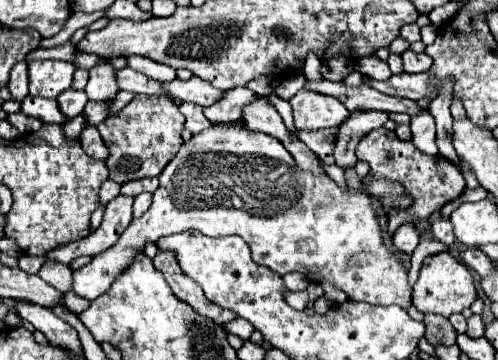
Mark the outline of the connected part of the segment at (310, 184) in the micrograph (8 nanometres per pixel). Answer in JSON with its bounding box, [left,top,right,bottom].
[71,128,411,310]

